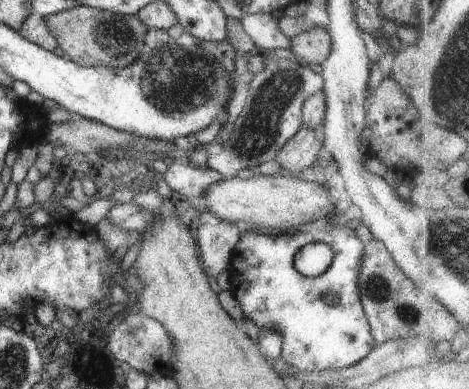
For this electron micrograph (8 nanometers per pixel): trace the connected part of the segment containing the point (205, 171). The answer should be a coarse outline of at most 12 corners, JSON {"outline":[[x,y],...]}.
{"outline":[[174,161],[162,174],[190,199],[203,198],[222,174]]}

